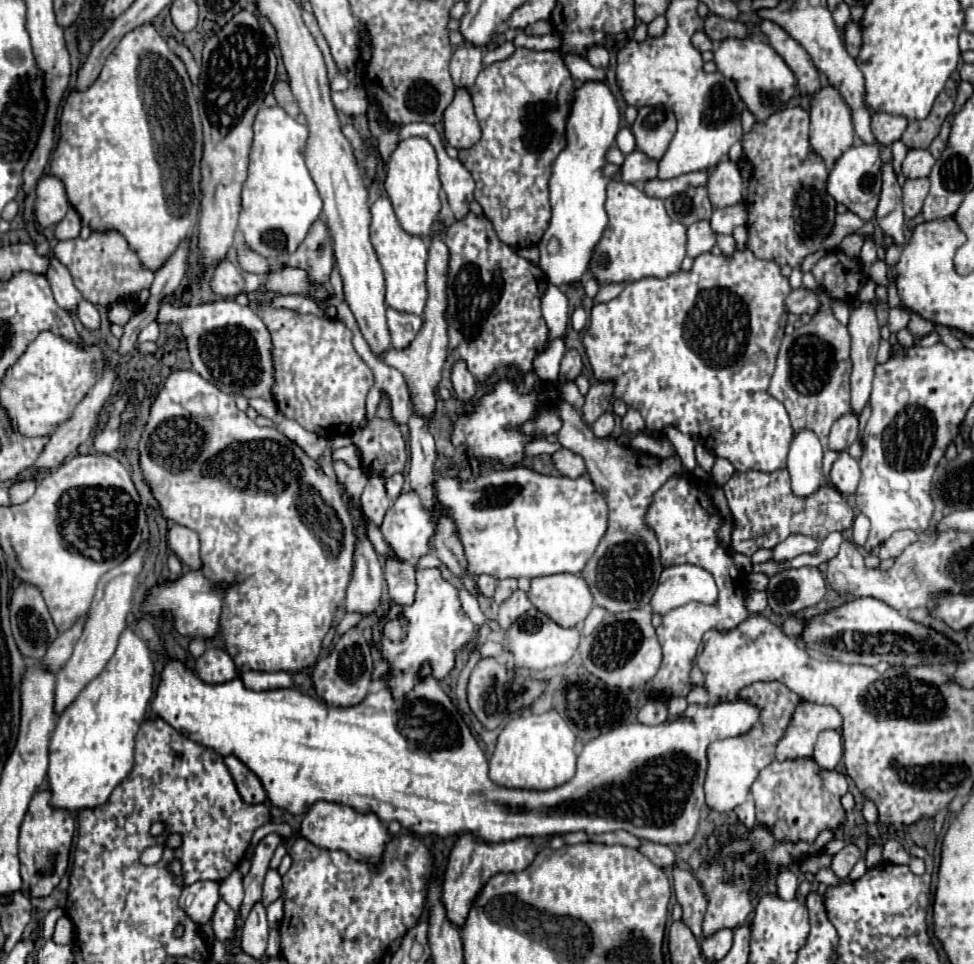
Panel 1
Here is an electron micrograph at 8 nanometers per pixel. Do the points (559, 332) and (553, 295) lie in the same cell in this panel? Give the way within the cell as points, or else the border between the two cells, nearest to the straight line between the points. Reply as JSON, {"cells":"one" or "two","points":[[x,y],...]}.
{"cells":"one","points":[[554,324]]}

